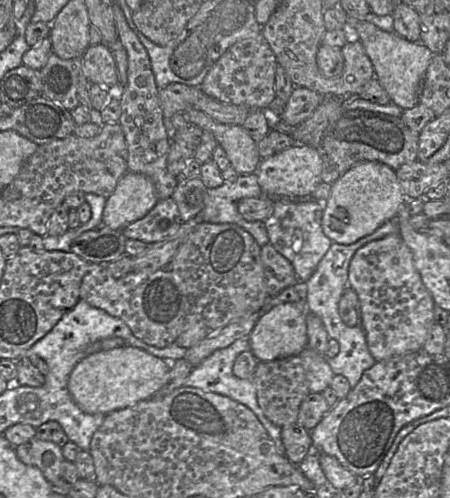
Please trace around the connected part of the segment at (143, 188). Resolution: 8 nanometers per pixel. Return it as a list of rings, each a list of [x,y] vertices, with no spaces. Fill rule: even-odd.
[[[126,172],[107,198],[102,225],[122,230],[144,217],[158,202],[152,180],[144,174]]]

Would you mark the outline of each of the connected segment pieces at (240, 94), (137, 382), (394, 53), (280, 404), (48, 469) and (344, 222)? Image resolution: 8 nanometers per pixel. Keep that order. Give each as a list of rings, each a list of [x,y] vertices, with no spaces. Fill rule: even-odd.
[[[262,34],[256,37],[241,40],[231,47],[216,61],[210,71],[207,73],[199,88],[207,96],[213,99],[232,105],[245,105],[250,109],[266,110],[273,105],[276,98],[275,93],[275,73],[278,62],[271,50],[267,40]]]
[[[130,346],[99,351],[82,359],[68,379],[75,404],[87,414],[108,414],[153,397],[166,381],[170,363]]]
[[[353,17],[347,18],[348,42],[360,40],[370,58],[375,77],[389,94],[391,102],[406,110],[419,103],[423,81],[433,57],[429,48],[421,42],[410,42],[392,31],[381,30],[373,22]]]
[[[298,356],[258,362],[254,372],[257,402],[266,418],[279,428],[297,422],[299,408],[310,393],[305,370]]]
[[[31,438],[15,448],[16,455],[26,465],[37,467],[48,482],[61,479],[64,461],[62,448],[50,441]]]
[[[361,162],[331,184],[330,196],[323,203],[323,232],[333,243],[353,244],[387,221],[395,220],[398,208],[405,200],[395,170],[379,162]]]

